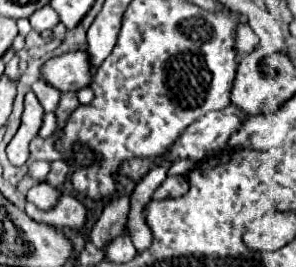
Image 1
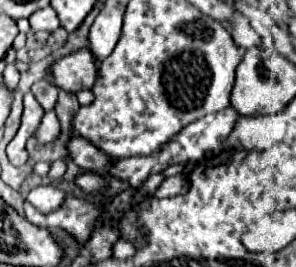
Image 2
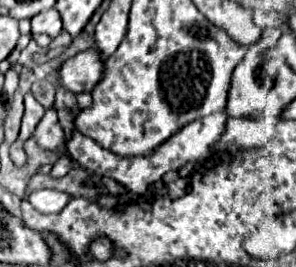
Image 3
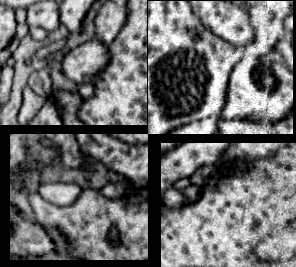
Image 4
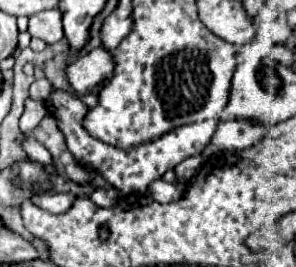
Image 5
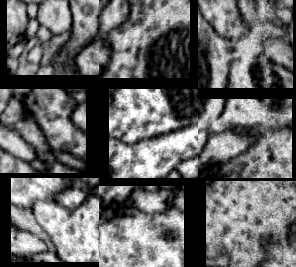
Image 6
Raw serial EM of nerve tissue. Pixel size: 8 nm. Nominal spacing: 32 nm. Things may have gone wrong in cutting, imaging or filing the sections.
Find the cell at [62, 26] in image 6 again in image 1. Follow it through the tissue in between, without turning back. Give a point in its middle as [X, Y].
[45, 19]

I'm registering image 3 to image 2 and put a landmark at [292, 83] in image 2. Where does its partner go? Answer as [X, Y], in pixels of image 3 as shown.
[287, 85]

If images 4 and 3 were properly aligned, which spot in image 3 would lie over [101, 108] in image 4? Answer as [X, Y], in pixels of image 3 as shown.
[101, 119]

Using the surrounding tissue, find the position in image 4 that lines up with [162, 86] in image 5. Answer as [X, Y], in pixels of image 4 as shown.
[158, 87]

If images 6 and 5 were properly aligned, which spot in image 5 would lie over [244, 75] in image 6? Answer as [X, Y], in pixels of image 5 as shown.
[248, 80]

